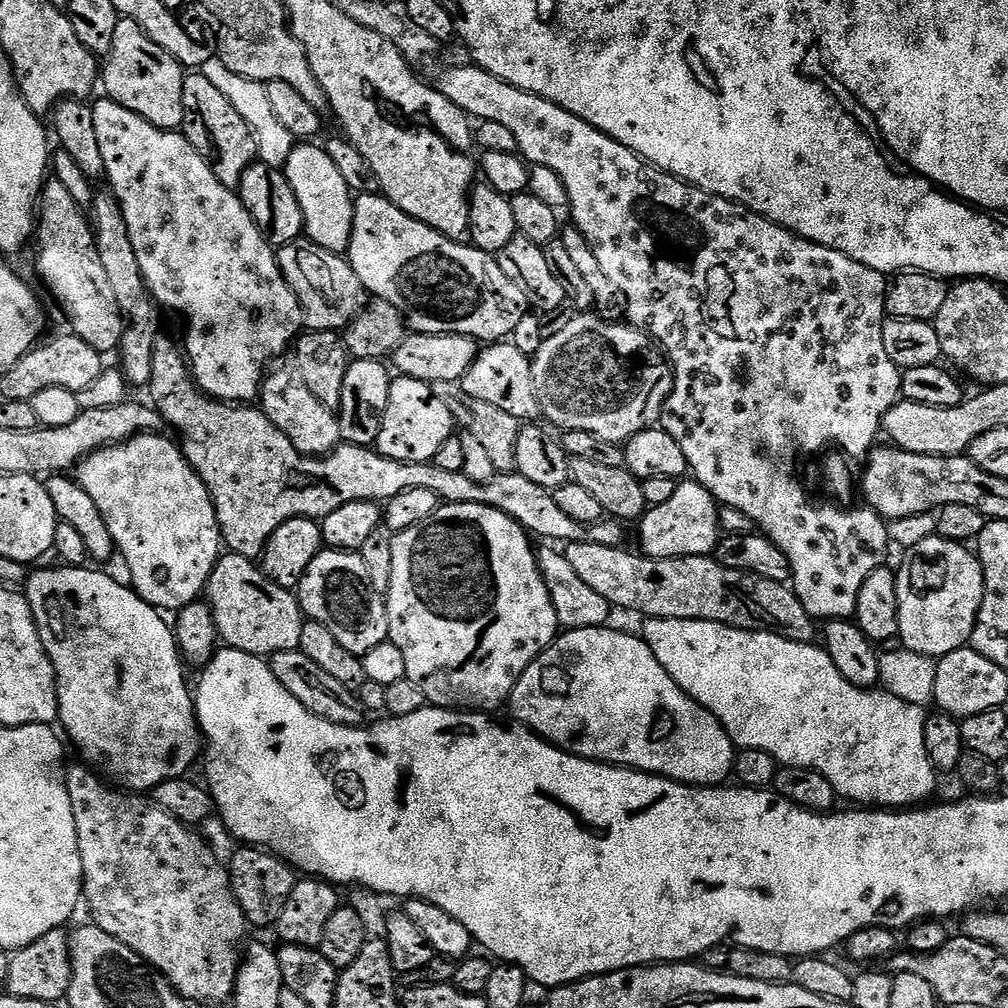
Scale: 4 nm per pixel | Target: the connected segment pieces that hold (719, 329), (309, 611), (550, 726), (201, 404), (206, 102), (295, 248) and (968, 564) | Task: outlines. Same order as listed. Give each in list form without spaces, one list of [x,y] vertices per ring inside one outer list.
[[[471,67],[446,69],[434,81],[436,91],[450,98],[450,102],[454,102],[454,106],[461,108],[469,117],[477,121],[499,122],[502,126],[508,127],[514,138],[518,138],[519,155],[529,165],[549,167],[562,180],[568,195],[567,207],[572,210],[571,223],[586,238],[600,271],[607,279],[614,282],[615,287],[622,293],[622,300],[628,303],[627,323],[633,328],[647,332],[663,349],[668,363],[672,365],[672,393],[662,406],[658,424],[666,434],[670,434],[670,438],[674,438],[674,442],[678,442],[682,454],[686,454],[686,462],[696,483],[715,498],[717,505],[733,507],[746,514],[747,518],[753,520],[755,527],[767,536],[770,542],[774,542],[774,546],[778,546],[782,554],[786,554],[792,571],[790,587],[802,602],[802,606],[806,606],[813,620],[827,622],[855,617],[862,582],[866,582],[866,578],[870,578],[870,574],[874,574],[874,570],[887,561],[884,559],[888,556],[888,548],[890,549],[888,524],[884,517],[867,506],[835,508],[832,504],[815,504],[808,497],[807,490],[796,481],[796,476],[792,473],[792,464],[787,460],[787,456],[791,454],[792,448],[801,448],[804,452],[820,452],[833,444],[836,447],[833,449],[839,450],[845,457],[853,456],[854,459],[863,461],[877,443],[876,435],[878,437],[881,435],[884,416],[902,399],[900,394],[902,370],[897,364],[890,362],[890,354],[886,354],[886,342],[882,342],[882,330],[886,319],[884,297],[888,295],[885,273],[874,270],[838,250],[815,244],[812,240],[803,240],[801,236],[788,231],[781,224],[758,215],[734,200],[703,192],[702,189],[679,180],[677,176],[663,172],[661,168],[655,168],[637,152],[631,152],[626,146],[622,146],[617,140],[611,140],[606,133],[599,132],[582,118],[562,110],[562,106],[508,84],[482,67]]]
[[[339,550],[320,551],[300,579],[298,599],[305,617],[322,622],[322,626],[355,656],[363,658],[368,651],[388,640],[388,605],[370,582],[363,555]]]
[[[573,628],[557,635],[556,641],[522,674],[510,697],[510,709],[517,721],[542,740],[556,745],[572,756],[614,764],[617,768],[635,768],[691,784],[711,788],[725,783],[736,766],[737,747],[724,727],[694,698],[680,689],[666,674],[662,662],[654,658],[650,646],[639,635],[603,628]]]
[[[167,334],[157,336],[154,342],[150,382],[146,388],[147,391],[152,391],[151,403],[159,412],[161,421],[165,425],[177,428],[184,435],[183,454],[202,478],[208,493],[212,495],[223,547],[234,556],[241,556],[253,562],[259,561],[264,555],[264,547],[270,534],[274,534],[274,530],[278,530],[278,526],[282,526],[282,522],[290,518],[323,518],[350,502],[387,502],[390,498],[402,494],[402,490],[434,490],[445,504],[485,504],[497,508],[517,520],[524,531],[533,537],[549,536],[552,540],[564,540],[563,542],[589,540],[595,544],[615,548],[625,543],[624,532],[620,529],[623,527],[619,523],[601,522],[587,525],[574,522],[574,518],[570,518],[560,509],[558,502],[554,502],[549,489],[530,482],[530,478],[516,472],[497,474],[484,484],[479,484],[464,471],[442,470],[434,462],[398,462],[394,458],[386,458],[371,447],[363,448],[357,444],[346,443],[333,448],[325,457],[304,456],[292,445],[290,438],[286,438],[286,434],[282,434],[278,426],[274,426],[274,422],[266,418],[266,414],[259,407],[245,406],[240,402],[213,400],[212,397],[204,395],[190,379],[181,345],[177,341],[175,344]]]
[[[192,70],[185,75],[182,90],[184,103],[184,127],[182,135],[202,154],[202,158],[214,170],[214,178],[222,186],[236,190],[242,182],[242,174],[251,164],[257,163],[256,135],[246,126],[242,114],[234,110],[234,105],[226,99],[226,94],[204,76],[203,71]]]
[[[301,238],[282,246],[276,252],[276,260],[298,298],[307,331],[340,332],[364,309],[364,287],[343,255],[326,252],[311,240]]]
[[[935,534],[918,542],[918,546],[907,549],[903,556],[904,561],[901,562],[900,568],[895,569],[898,582],[899,643],[905,649],[933,658],[945,656],[965,647],[971,641],[978,610],[984,597],[984,575],[979,556],[971,547]]]

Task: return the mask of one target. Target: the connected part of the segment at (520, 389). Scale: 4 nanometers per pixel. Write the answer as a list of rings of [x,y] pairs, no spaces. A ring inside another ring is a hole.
[[[492,342],[481,347],[470,370],[466,370],[462,383],[470,398],[478,398],[478,402],[490,402],[490,406],[498,406],[498,410],[514,414],[514,418],[521,422],[536,422],[541,419],[540,407],[534,398],[532,361],[511,342]]]

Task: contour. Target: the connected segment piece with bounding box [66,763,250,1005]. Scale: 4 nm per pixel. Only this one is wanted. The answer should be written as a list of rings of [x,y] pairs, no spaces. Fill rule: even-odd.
[[[83,763],[80,764],[74,765],[73,768],[71,765],[67,769],[66,779],[68,781],[68,793],[70,794],[70,806],[74,810],[74,826],[78,834],[78,850],[82,858],[82,874],[84,875],[82,900],[86,908],[88,904],[88,912],[92,915],[89,916],[91,923],[102,930],[106,930],[106,934],[118,938],[118,942],[130,946],[130,950],[137,952],[159,975],[165,976],[168,983],[175,988],[177,994],[183,996],[185,1000],[193,1005],[220,1004],[223,1000],[225,1002],[231,1001],[232,993],[236,990],[236,975],[240,969],[242,949],[246,944],[244,935],[250,932],[250,925],[232,893],[227,867],[222,863],[222,860],[220,864],[219,858],[208,849],[207,842],[202,837],[195,836],[192,833],[195,831],[189,825],[182,823],[181,820],[174,818],[170,814],[166,814],[166,810],[162,810],[151,799],[145,798],[143,795],[129,794],[127,791],[117,790],[115,787],[112,787],[113,789],[107,788],[95,776],[97,773],[91,767],[85,766]]]

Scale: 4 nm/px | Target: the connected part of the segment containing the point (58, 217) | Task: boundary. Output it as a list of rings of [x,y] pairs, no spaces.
[[[55,178],[49,179],[40,190],[38,201],[38,219],[34,233],[34,248],[36,244],[36,268],[44,279],[46,287],[52,291],[52,296],[64,307],[66,315],[72,319],[71,331],[78,338],[82,338],[94,350],[101,354],[115,353],[119,349],[124,337],[126,317],[118,306],[118,298],[114,298],[114,290],[110,287],[110,278],[106,278],[106,270],[102,267],[102,258],[98,258],[96,249],[96,236],[92,232],[92,224],[86,217],[85,209],[74,202],[74,198],[62,182]]]

